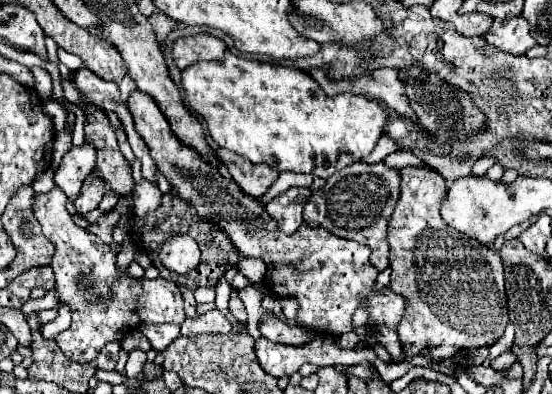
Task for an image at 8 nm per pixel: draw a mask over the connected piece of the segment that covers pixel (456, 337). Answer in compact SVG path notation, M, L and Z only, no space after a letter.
M405 167L401 169L401 185L403 185L403 193L399 197L399 203L393 211L393 217L389 221L389 245L391 245L391 285L389 289L397 295L401 295L407 303L405 307L405 313L397 325L397 335L399 335L399 343L403 347L403 359L411 359L415 355L419 355L423 349L429 349L431 353L431 359L433 361L443 361L443 359L449 359L453 357L455 353L463 351L463 349L477 349L477 347L491 347L493 343L497 343L501 337L503 337L503 331L509 323L509 315L507 315L507 295L505 295L505 285L503 285L503 263L501 263L501 257L495 249L451 229L439 215L439 209L441 209L441 203L445 201L447 197L447 185L445 185L445 179L429 169L429 167Z

